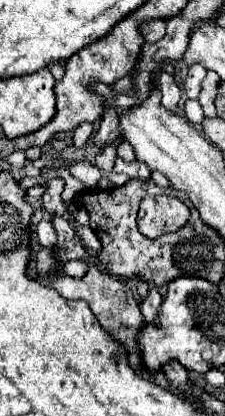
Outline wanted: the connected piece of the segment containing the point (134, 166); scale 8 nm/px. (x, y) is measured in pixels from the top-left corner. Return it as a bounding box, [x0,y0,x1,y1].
[114,157,150,179]

